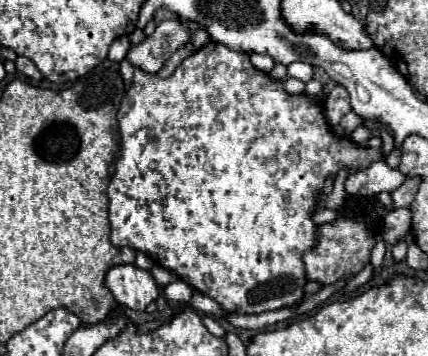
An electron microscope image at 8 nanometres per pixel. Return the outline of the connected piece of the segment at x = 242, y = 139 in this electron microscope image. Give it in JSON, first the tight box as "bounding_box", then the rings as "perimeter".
{"bounding_box":[107,41,381,315],"perimeter":[[[211,41],[191,57],[187,57],[167,79],[135,69],[133,85],[121,101],[117,121],[121,127],[123,145],[121,145],[121,159],[117,161],[117,171],[107,187],[111,243],[115,247],[131,247],[135,251],[147,253],[155,265],[163,265],[165,269],[173,271],[179,279],[183,279],[187,285],[191,285],[195,291],[215,299],[225,311],[239,315],[257,315],[263,311],[275,311],[299,303],[303,299],[307,277],[305,277],[305,265],[301,261],[301,255],[315,245],[317,227],[311,219],[311,211],[319,207],[315,201],[315,193],[319,193],[323,189],[325,179],[329,175],[335,175],[341,167],[351,167],[351,171],[357,171],[381,159],[379,149],[357,149],[353,141],[333,135],[323,117],[321,105],[313,103],[305,93],[291,97],[289,93],[283,91],[281,81],[271,81],[265,73],[255,69],[249,63],[247,53],[233,51],[215,41]]]}

